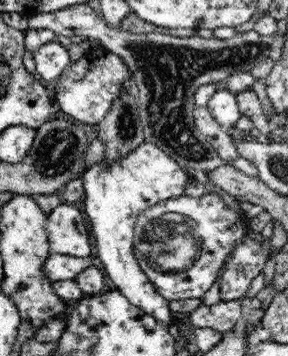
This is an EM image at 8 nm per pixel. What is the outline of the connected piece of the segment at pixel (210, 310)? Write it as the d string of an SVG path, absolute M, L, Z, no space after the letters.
M239 299L221 300L211 306L202 305L189 312L187 320L194 328L212 328L218 332L229 332L241 317L243 303Z

